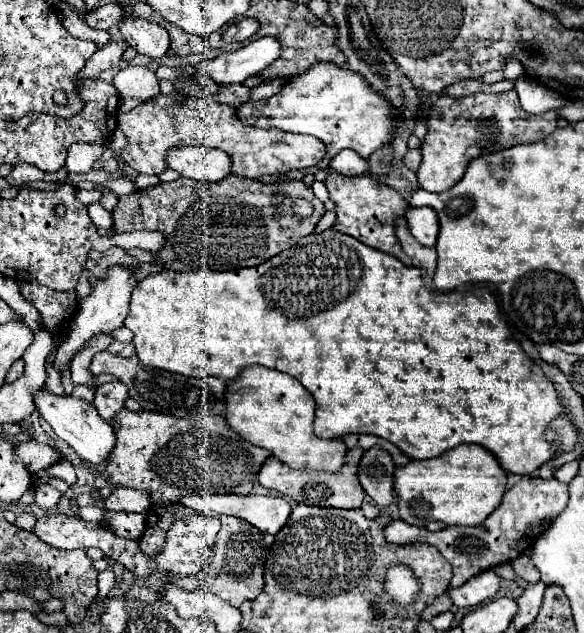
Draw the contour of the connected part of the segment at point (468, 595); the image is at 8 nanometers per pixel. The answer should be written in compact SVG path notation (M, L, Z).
M486 570L484 574L476 574L476 578L470 578L464 586L450 588L448 596L452 598L454 606L470 608L482 604L484 600L494 598L498 588L500 588L500 576L496 576L492 570Z

